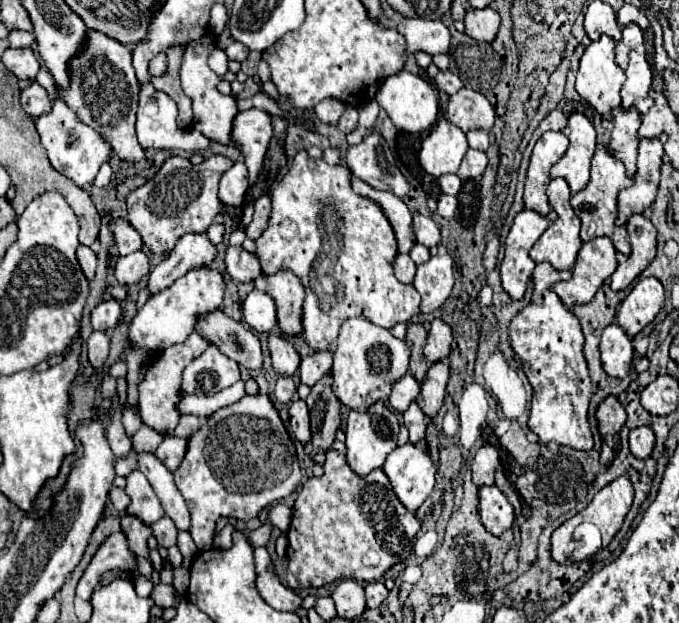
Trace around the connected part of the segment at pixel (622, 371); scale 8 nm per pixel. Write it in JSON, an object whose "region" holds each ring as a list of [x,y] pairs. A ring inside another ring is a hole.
{"region":[[[609,324],[601,338],[601,362],[603,370],[613,378],[625,378],[631,372],[633,342],[619,324]]]}

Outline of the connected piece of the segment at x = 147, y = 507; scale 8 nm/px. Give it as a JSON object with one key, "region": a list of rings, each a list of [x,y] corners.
{"region":[[[131,472],[127,476],[125,492],[131,496],[131,506],[127,508],[131,514],[137,514],[145,524],[153,524],[163,516],[163,508],[159,498],[155,496],[149,480],[143,472]]]}

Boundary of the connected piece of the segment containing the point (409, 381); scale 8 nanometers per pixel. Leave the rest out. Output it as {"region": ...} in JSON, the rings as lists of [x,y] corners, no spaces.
{"region":[[[405,374],[393,388],[391,396],[389,396],[389,404],[397,410],[397,412],[405,412],[409,408],[409,404],[419,396],[421,392],[421,384],[411,376]]]}

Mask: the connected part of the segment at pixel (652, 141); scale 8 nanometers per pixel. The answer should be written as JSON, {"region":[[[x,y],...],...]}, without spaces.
{"region":[[[643,138],[639,142],[635,184],[619,192],[617,226],[625,226],[633,214],[641,214],[655,202],[659,190],[659,168],[663,164],[663,142],[659,138]]]}

